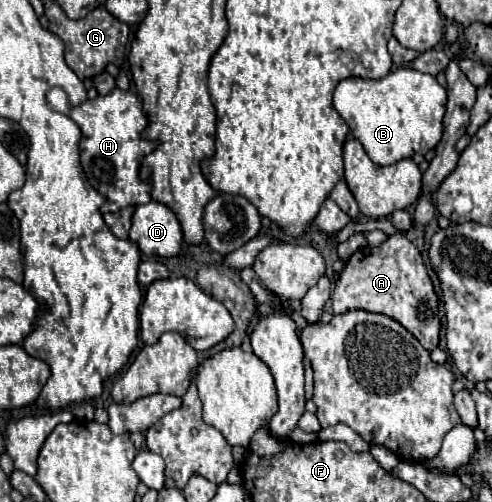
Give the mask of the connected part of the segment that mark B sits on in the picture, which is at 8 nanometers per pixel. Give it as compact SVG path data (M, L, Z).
M398 67L384 75L382 79L364 79L364 77L348 77L342 79L334 89L334 107L348 123L350 133L362 143L368 157L376 165L392 165L400 159L408 159L414 153L426 153L434 149L442 139L442 117L446 113L446 89L436 81L434 75L420 73L412 67Z

